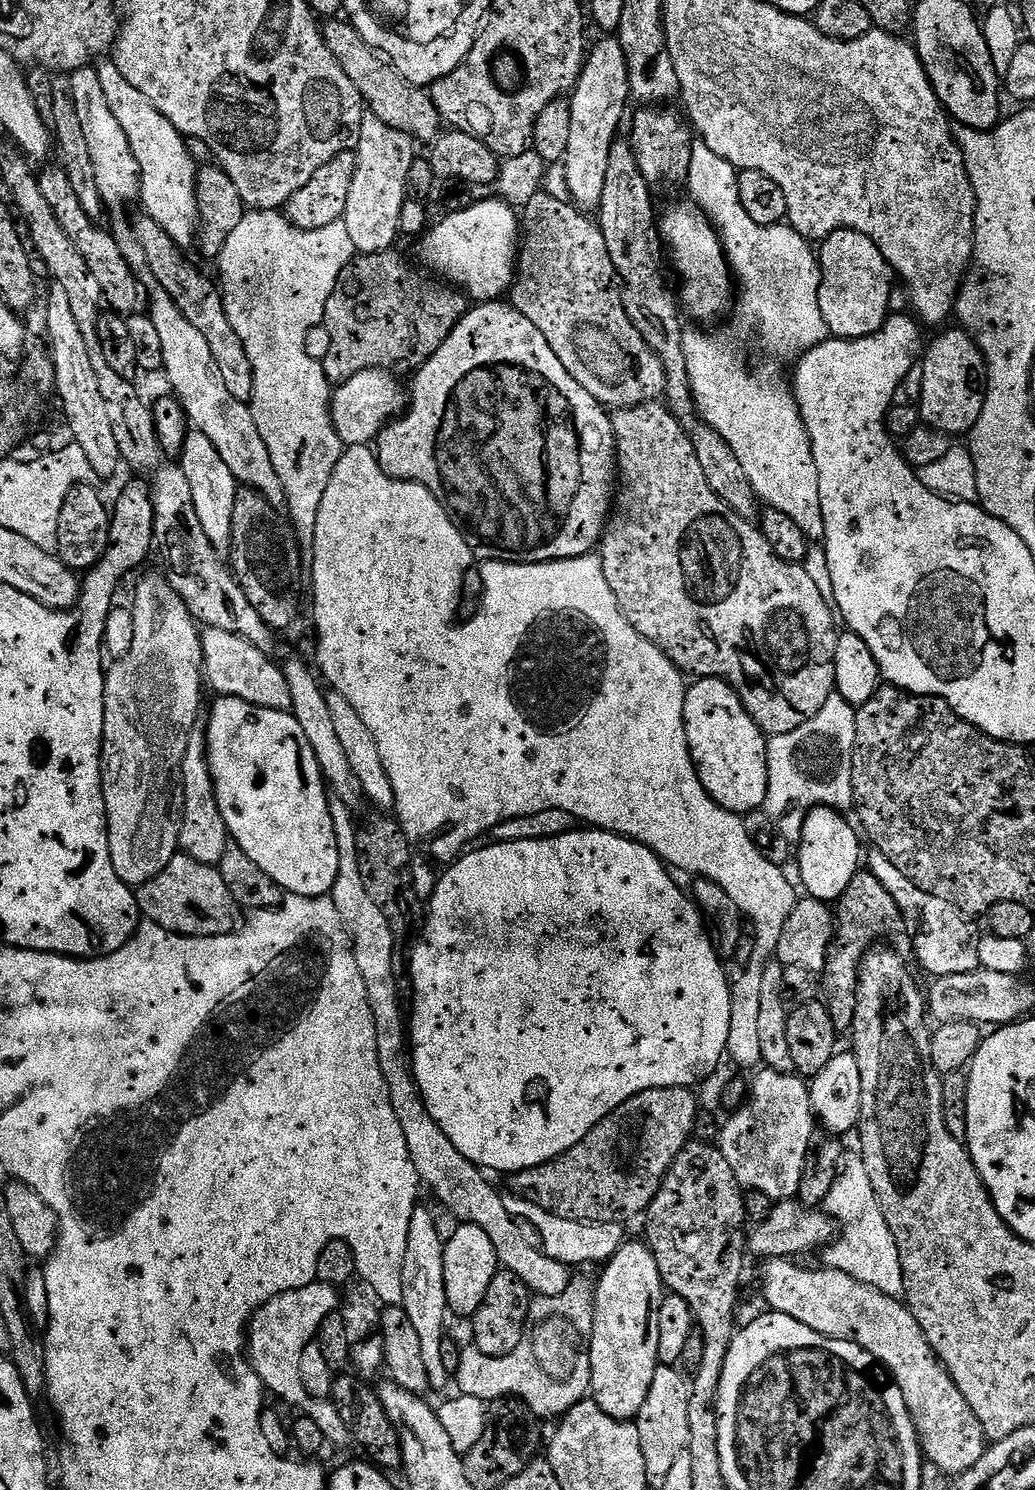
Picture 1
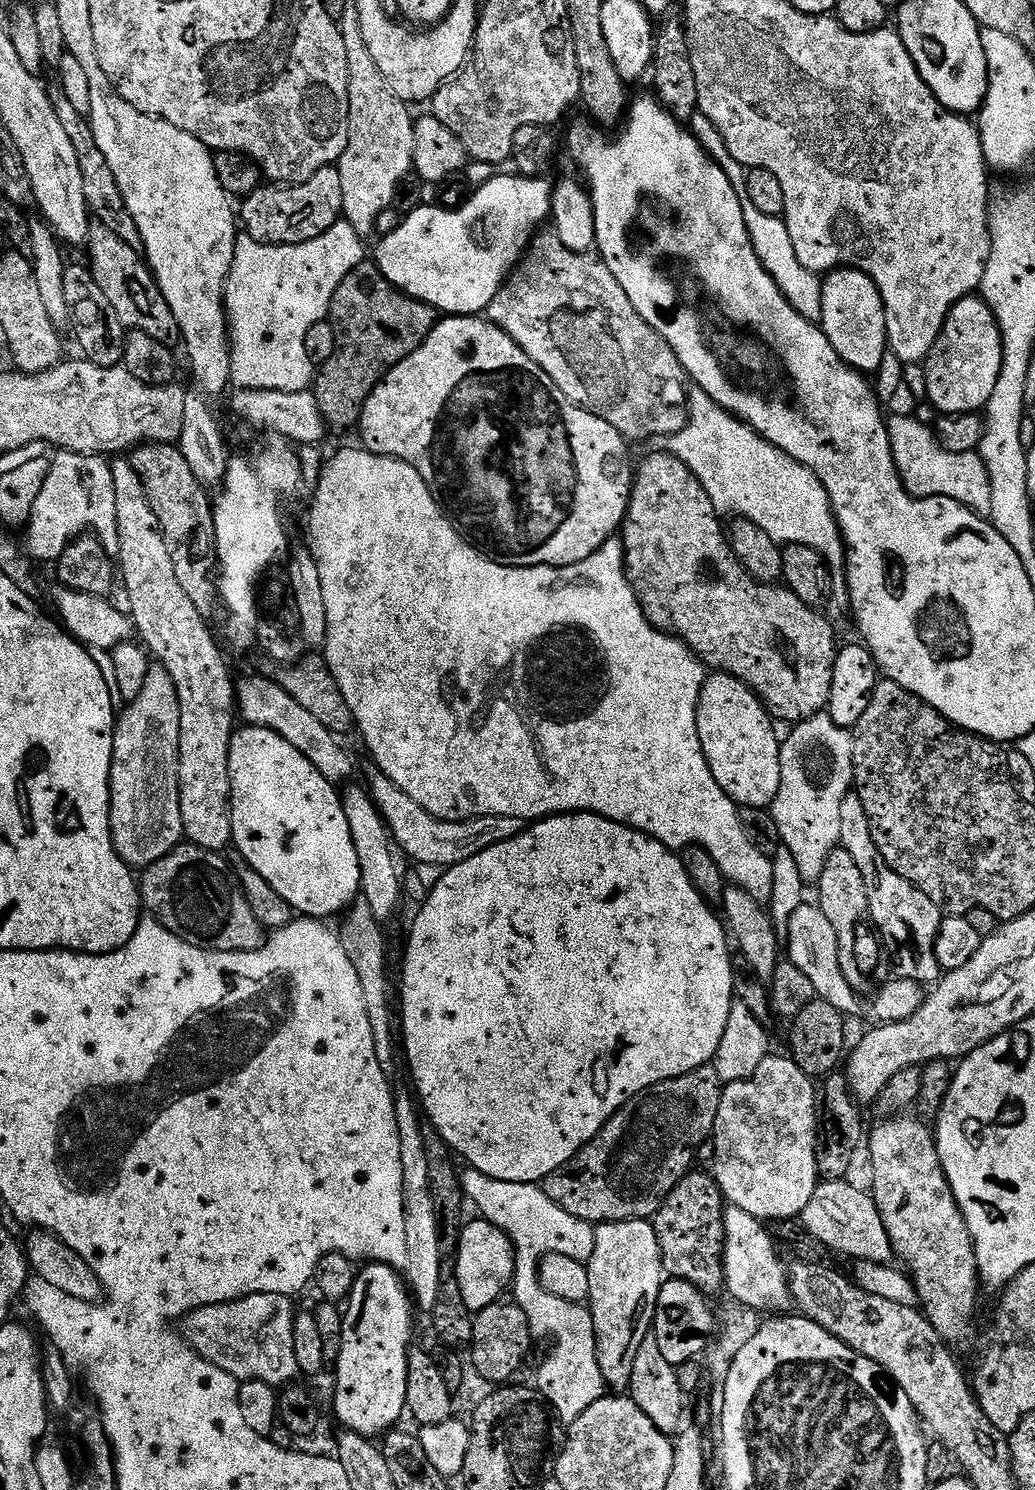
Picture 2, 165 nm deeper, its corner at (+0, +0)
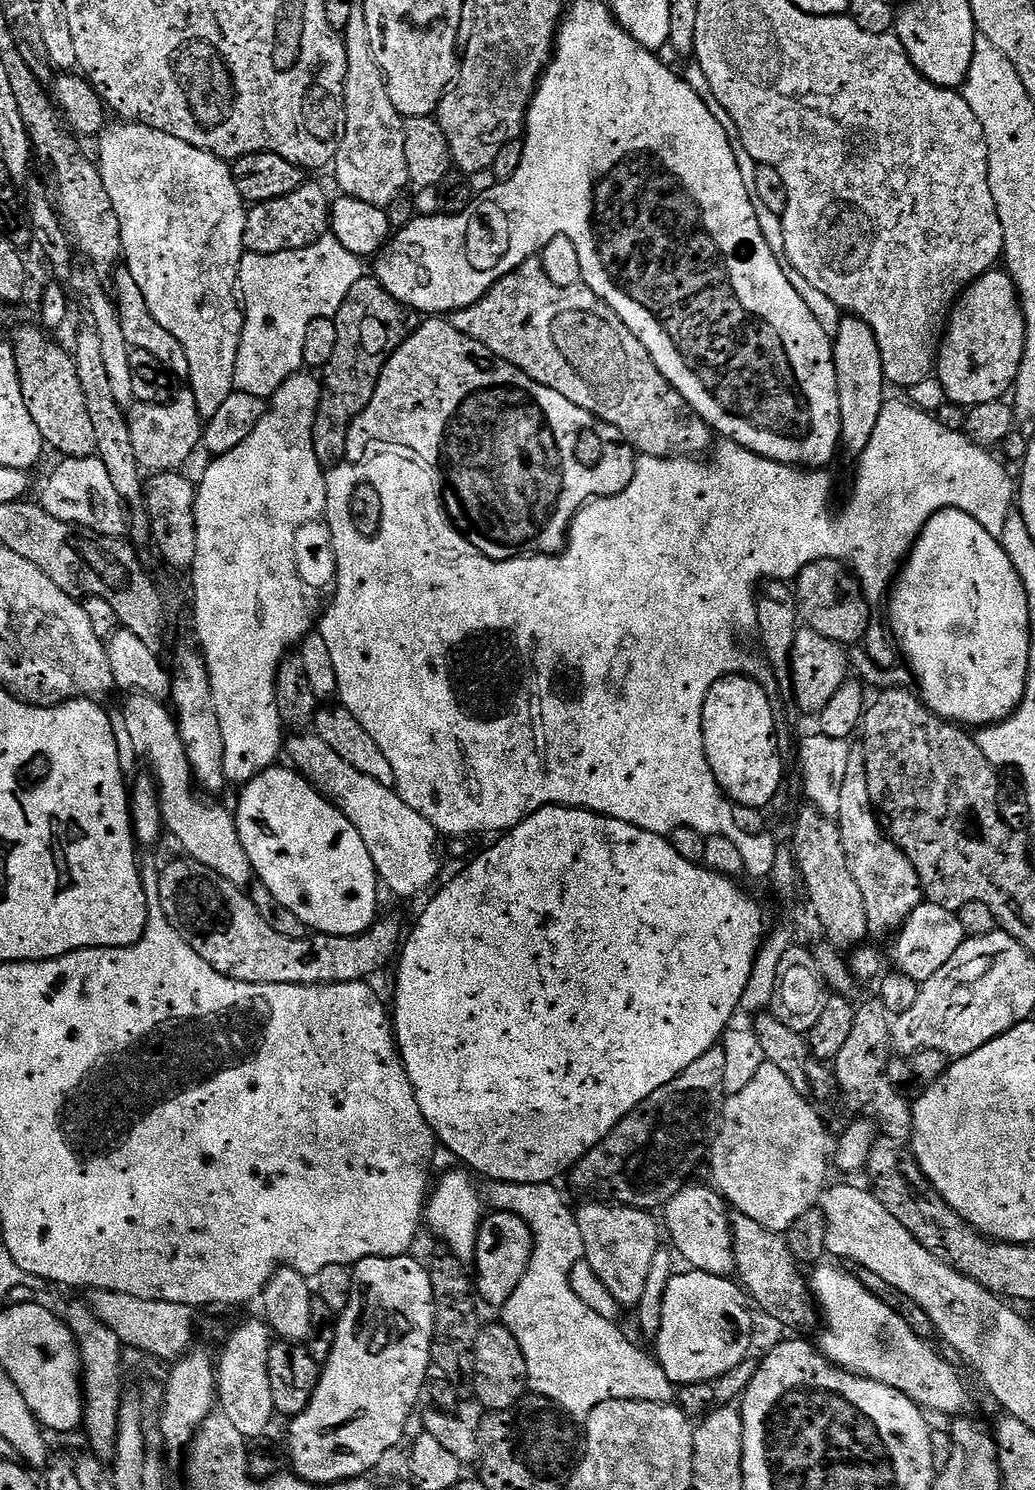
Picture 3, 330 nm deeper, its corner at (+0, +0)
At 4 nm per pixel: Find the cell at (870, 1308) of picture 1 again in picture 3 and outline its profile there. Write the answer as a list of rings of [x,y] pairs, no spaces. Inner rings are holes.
[[[685,1186],[680,1189],[678,1194],[674,1194],[674,1198],[670,1198],[667,1204],[663,1205],[664,1220],[662,1216],[662,1224],[668,1227],[668,1232],[672,1235],[671,1247],[674,1249],[675,1255],[685,1260],[685,1265],[691,1266],[695,1271],[705,1272],[706,1274],[714,1274],[715,1276],[733,1275],[736,1263],[732,1257],[732,1233],[730,1231],[730,1216],[726,1209],[726,1201],[715,1187],[708,1188],[691,1188]]]

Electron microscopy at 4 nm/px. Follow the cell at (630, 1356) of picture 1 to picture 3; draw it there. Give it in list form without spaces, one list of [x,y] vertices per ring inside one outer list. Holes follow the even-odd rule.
[[[584,1202],[581,1208],[577,1207],[575,1209],[576,1221],[578,1222],[578,1230],[582,1230],[582,1242],[584,1243],[584,1260],[588,1268],[593,1272],[594,1275],[600,1279],[600,1284],[621,1304],[622,1307],[628,1308],[628,1310],[635,1309],[636,1304],[642,1298],[642,1289],[646,1286],[646,1274],[650,1274],[650,1266],[654,1262],[654,1254],[656,1253],[658,1247],[658,1241],[656,1241],[656,1224],[658,1228],[658,1220],[656,1220],[651,1211],[645,1210],[643,1208],[626,1208],[623,1206],[617,1206],[615,1204],[610,1204],[607,1202]]]

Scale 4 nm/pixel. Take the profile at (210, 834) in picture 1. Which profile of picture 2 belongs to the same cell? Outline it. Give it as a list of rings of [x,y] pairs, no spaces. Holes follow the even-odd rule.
[[[116,458],[111,461],[112,478],[114,480],[114,511],[118,518],[118,576],[124,579],[124,592],[128,595],[127,611],[134,625],[134,632],[142,641],[143,647],[158,659],[159,667],[170,674],[174,682],[174,690],[178,694],[180,707],[180,749],[178,750],[178,782],[180,783],[180,809],[182,810],[182,826],[187,843],[196,844],[211,852],[223,853],[232,844],[232,810],[230,797],[230,742],[234,731],[232,712],[237,711],[238,701],[232,676],[228,673],[228,664],[208,629],[205,613],[190,602],[186,590],[178,582],[178,573],[174,571],[174,562],[170,559],[170,549],[166,546],[166,538],[162,534],[162,526],[158,522],[158,514],[154,514],[154,506],[150,506],[150,498],[146,498],[146,486],[142,486],[142,478],[138,478],[138,470],[134,470],[131,459]]]

